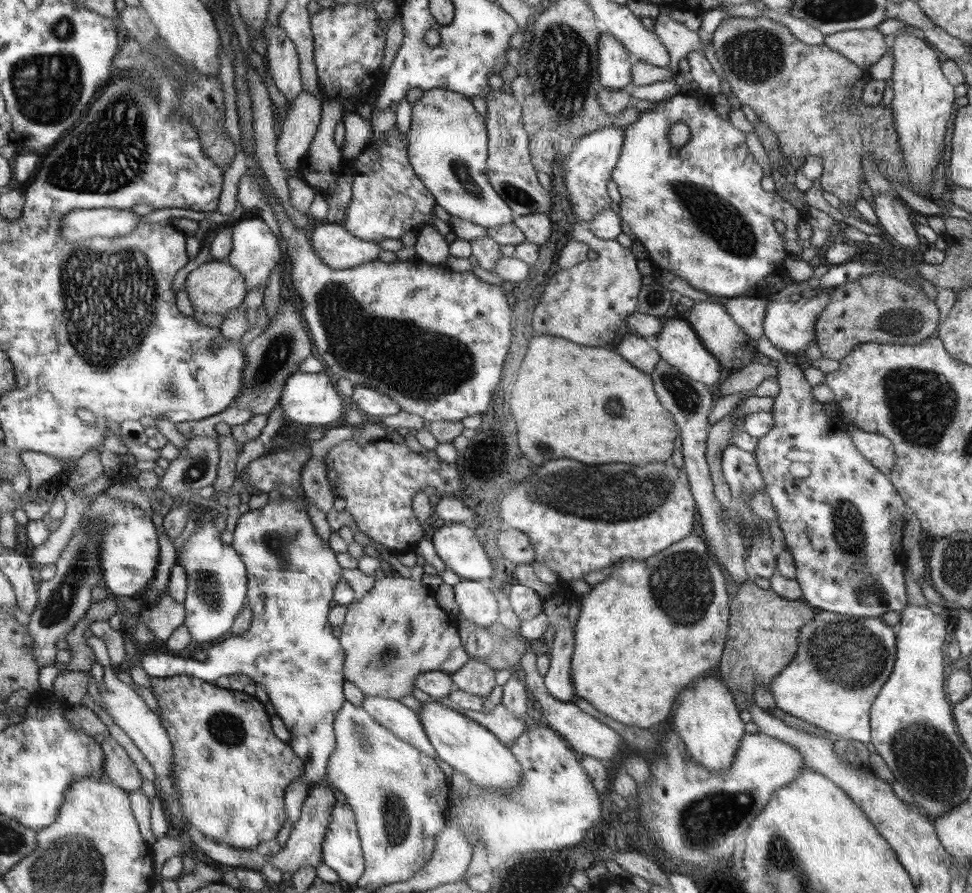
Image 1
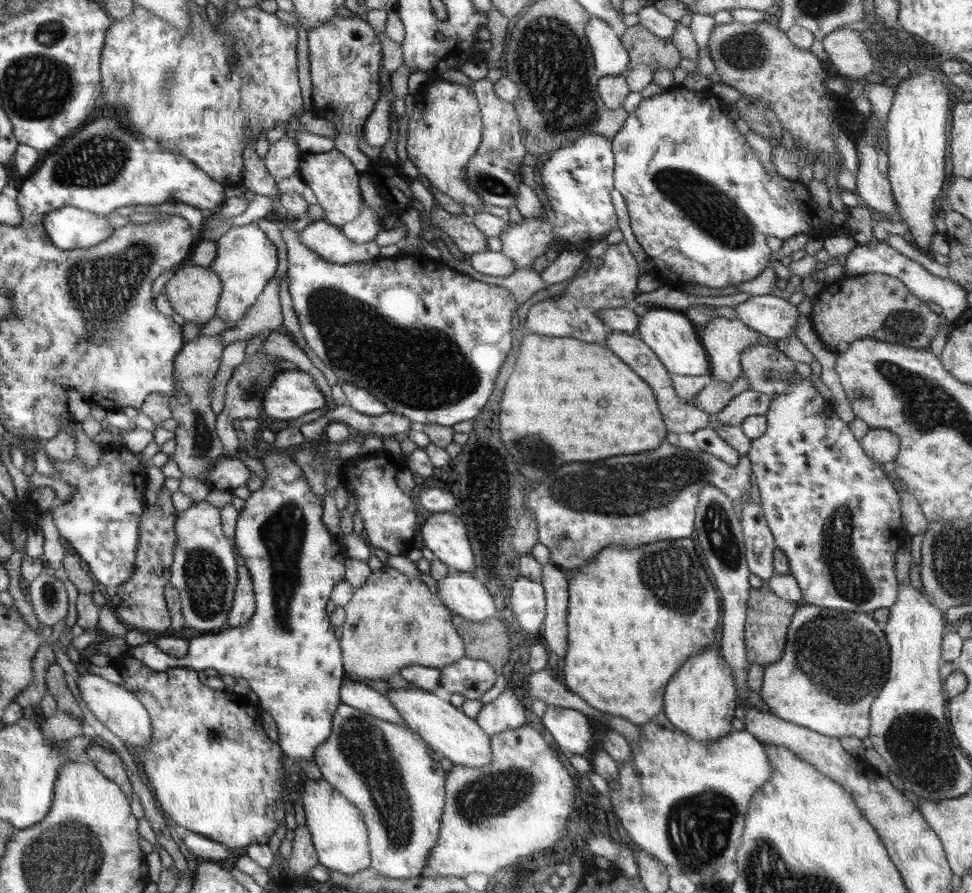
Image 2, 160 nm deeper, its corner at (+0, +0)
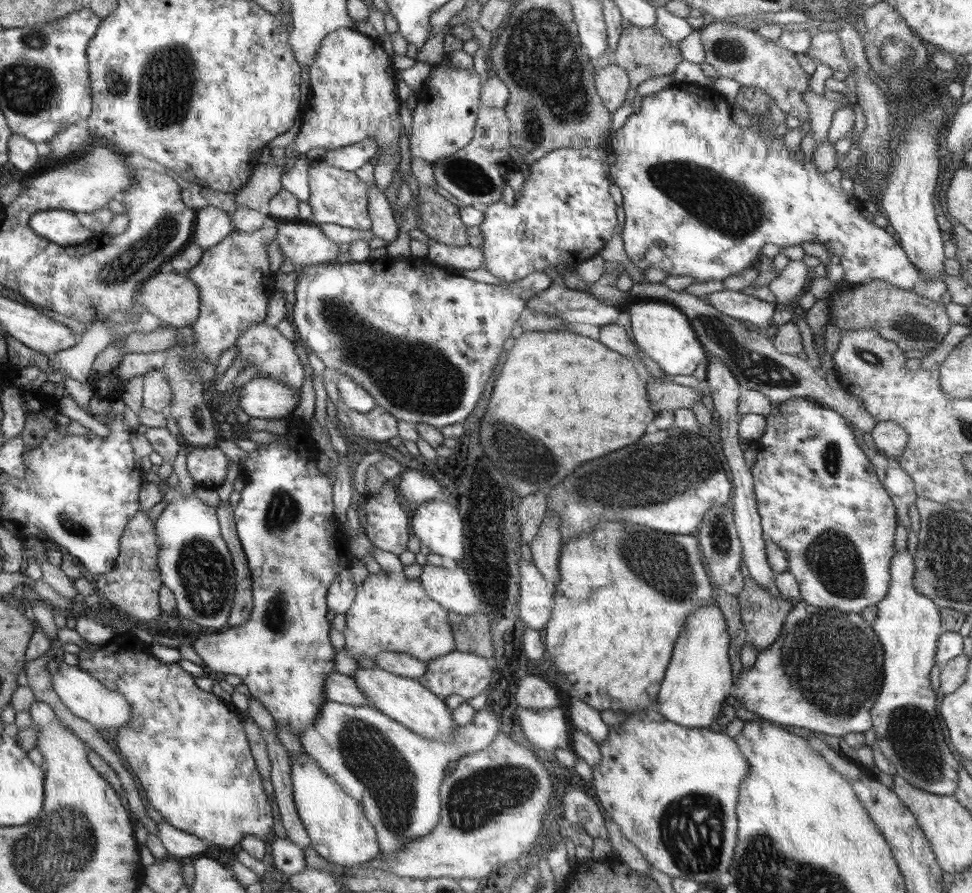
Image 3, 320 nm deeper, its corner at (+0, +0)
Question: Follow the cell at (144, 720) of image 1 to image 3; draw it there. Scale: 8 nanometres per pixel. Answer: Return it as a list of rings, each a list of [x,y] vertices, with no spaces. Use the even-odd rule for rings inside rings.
[[[58,664],[58,671],[51,674],[51,687],[75,716],[83,718],[105,734],[111,732],[115,735],[122,726],[130,722],[130,705],[126,699],[119,692],[106,688],[99,680],[77,666]]]

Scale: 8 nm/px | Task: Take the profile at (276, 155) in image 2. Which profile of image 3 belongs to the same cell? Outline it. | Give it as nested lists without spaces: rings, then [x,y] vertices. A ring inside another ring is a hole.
[[[286,148],[270,150],[272,161],[257,163],[249,183],[235,192],[235,205],[262,213],[271,198],[282,190],[281,179],[286,164]]]

